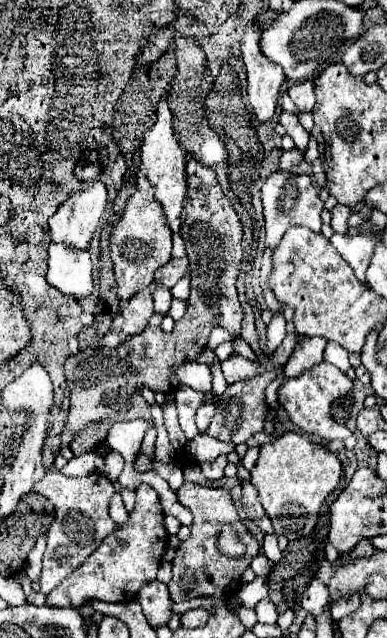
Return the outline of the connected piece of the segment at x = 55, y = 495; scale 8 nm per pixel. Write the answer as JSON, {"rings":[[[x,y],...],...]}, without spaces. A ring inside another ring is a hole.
{"rings":[[[48,471],[48,475],[40,479],[32,491],[50,499],[56,511],[54,521],[50,523],[50,529],[46,533],[48,547],[44,553],[44,569],[40,575],[40,593],[48,595],[76,567],[84,563],[84,559],[102,543],[102,539],[110,531],[114,531],[116,523],[108,515],[108,503],[114,495],[114,485],[100,471],[94,471],[86,477],[66,477],[60,471]]]}

